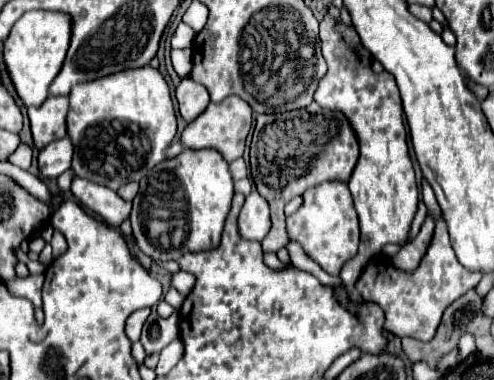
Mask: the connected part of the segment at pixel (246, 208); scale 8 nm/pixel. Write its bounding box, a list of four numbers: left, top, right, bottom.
[237,190,271,240]

